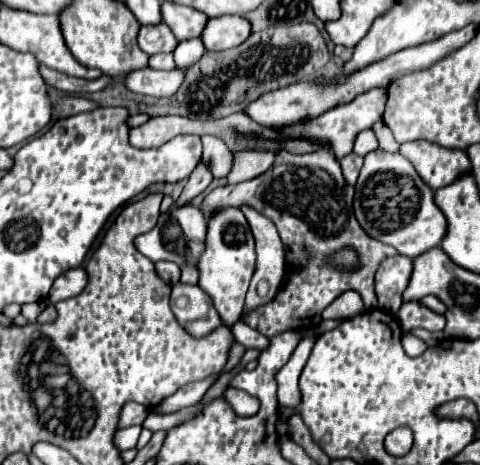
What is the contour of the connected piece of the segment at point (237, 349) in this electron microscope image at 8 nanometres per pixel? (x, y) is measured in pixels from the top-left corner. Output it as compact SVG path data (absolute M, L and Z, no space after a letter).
M235 339L233 340L233 345L231 345L231 349L229 350L229 357L227 360L227 365L225 365L225 369L221 371L221 373L225 373L225 371L231 371L239 361L241 361L241 357L243 353L245 353L246 349L238 343Z

